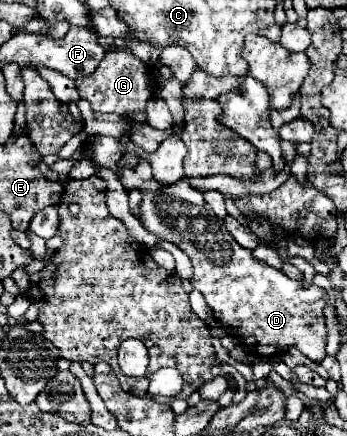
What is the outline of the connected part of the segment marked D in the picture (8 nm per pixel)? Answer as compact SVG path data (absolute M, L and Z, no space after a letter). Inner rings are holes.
M145 159L135 169L121 169L119 175L125 189L141 189L143 193L139 205L143 227L183 249L195 269L191 285L203 293L215 321L229 327L233 335L243 337L241 345L249 355L271 357L297 347L313 363L325 359L325 289L317 285L305 287L301 281L289 279L283 271L257 261L249 249L239 247L225 229L223 219L215 217L207 205L193 205L201 197L197 199L195 189L185 183L187 179L159 189L159 183L151 175L151 165Z

